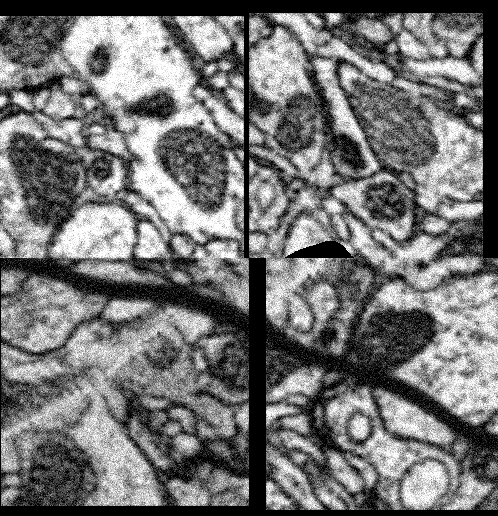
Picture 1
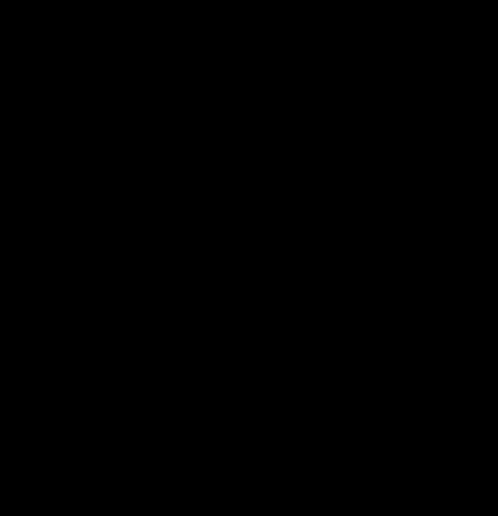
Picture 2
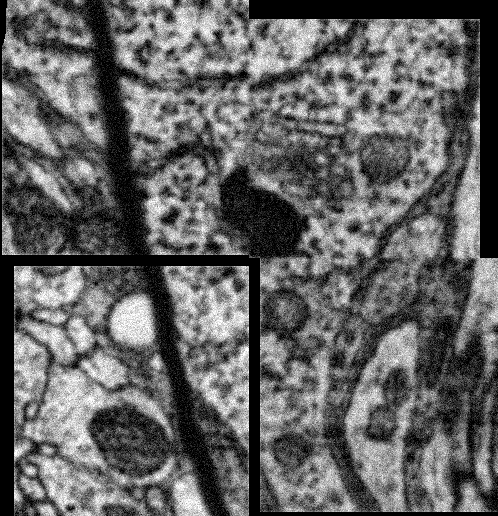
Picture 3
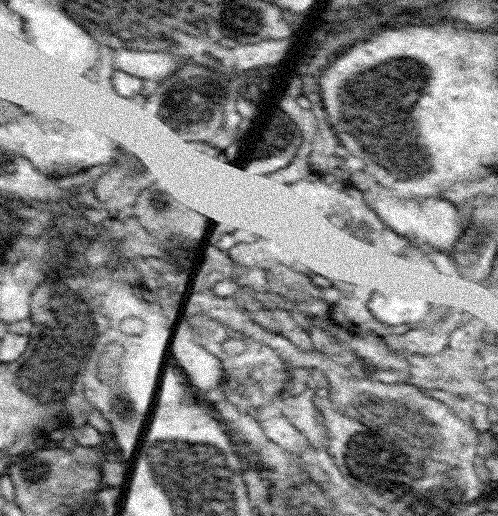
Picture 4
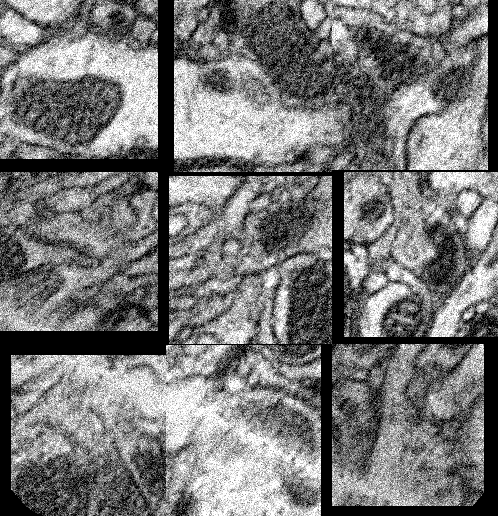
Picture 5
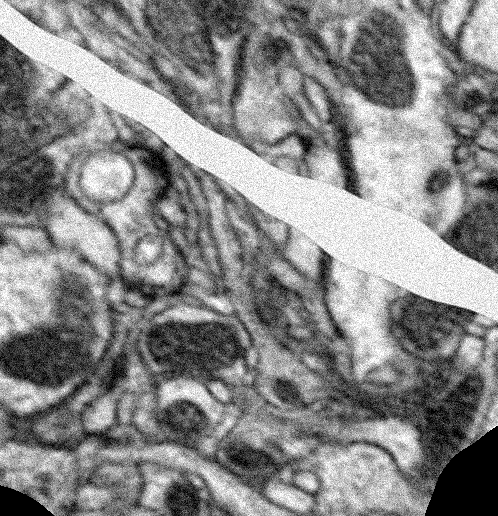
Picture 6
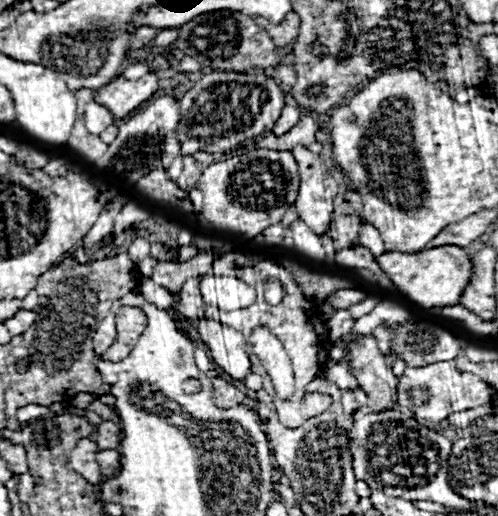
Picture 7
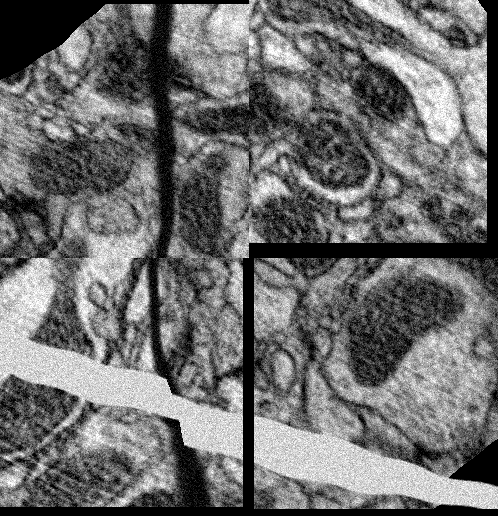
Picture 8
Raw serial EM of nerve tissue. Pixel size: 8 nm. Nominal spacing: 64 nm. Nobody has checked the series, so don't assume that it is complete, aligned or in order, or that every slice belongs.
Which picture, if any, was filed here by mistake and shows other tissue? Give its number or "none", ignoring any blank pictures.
3

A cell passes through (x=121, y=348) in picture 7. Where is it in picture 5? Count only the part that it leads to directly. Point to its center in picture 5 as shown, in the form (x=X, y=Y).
(x=255, y=89)

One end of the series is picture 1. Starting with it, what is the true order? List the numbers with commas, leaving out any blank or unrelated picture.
1, 6, 5, 4, 8, 7

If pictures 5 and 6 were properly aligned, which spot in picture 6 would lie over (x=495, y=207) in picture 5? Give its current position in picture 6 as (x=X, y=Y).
(x=303, y=508)

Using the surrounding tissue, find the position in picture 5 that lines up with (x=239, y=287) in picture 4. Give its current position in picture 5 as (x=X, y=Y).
(x=223, y=263)

